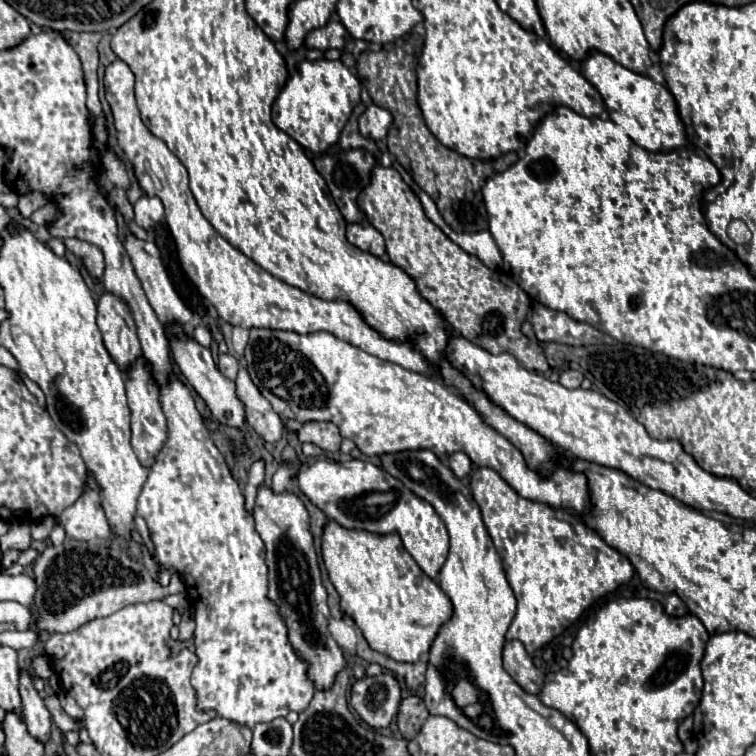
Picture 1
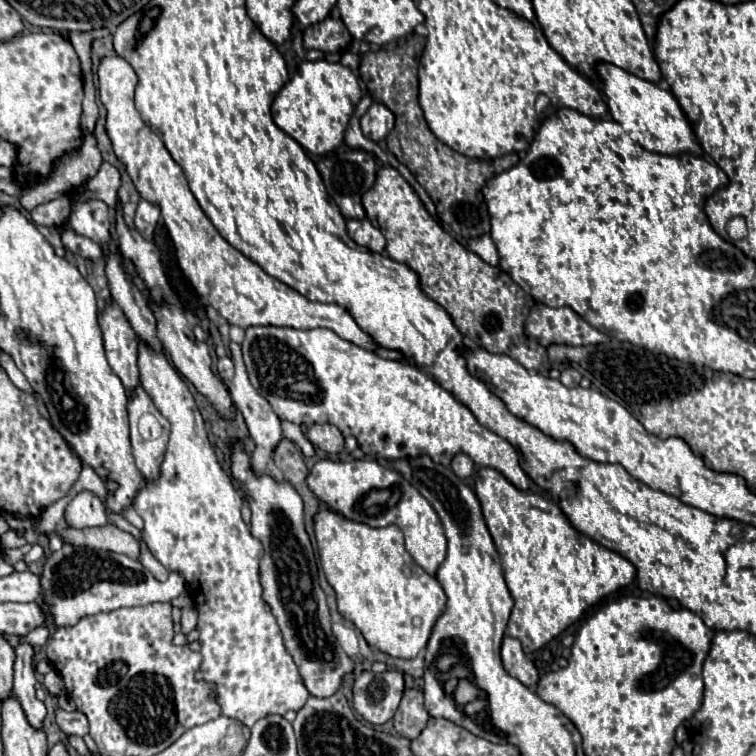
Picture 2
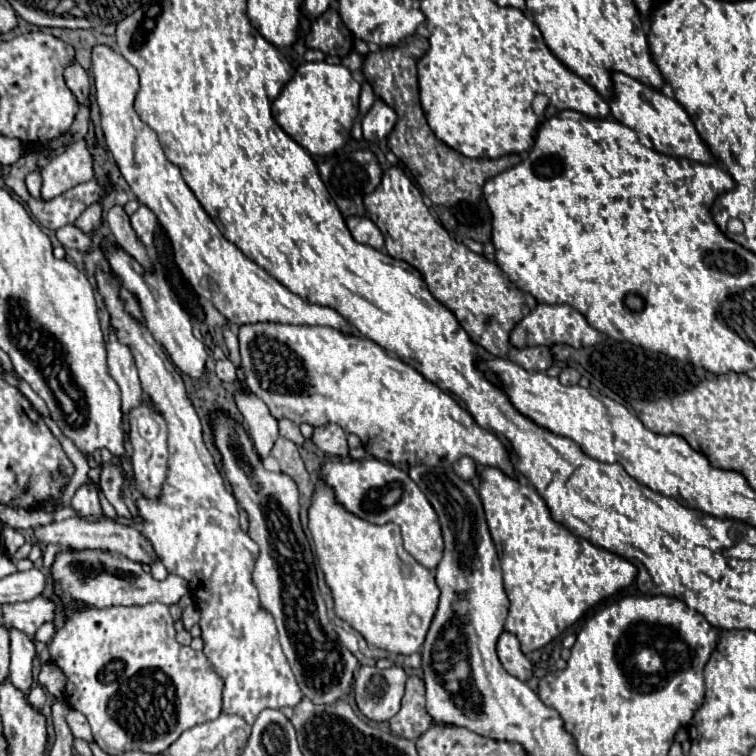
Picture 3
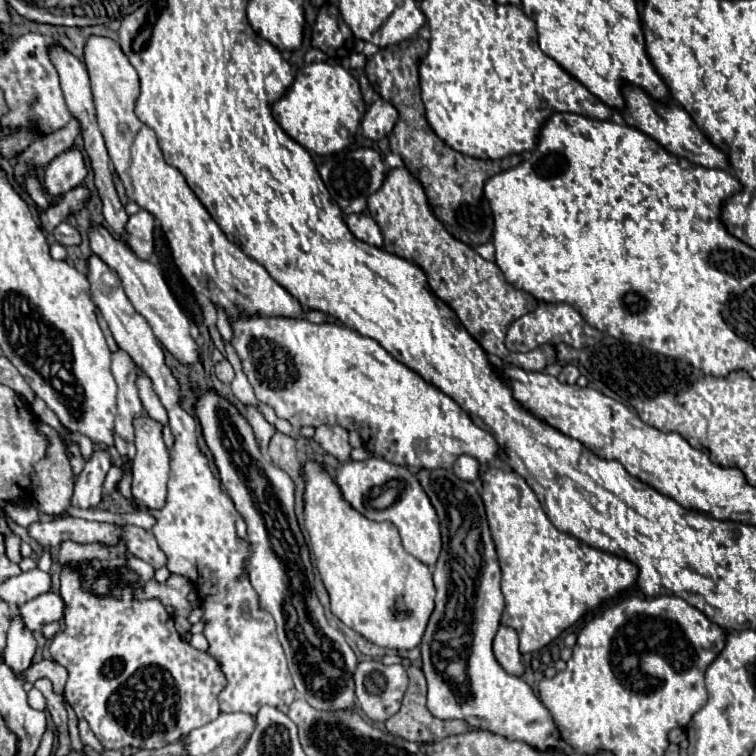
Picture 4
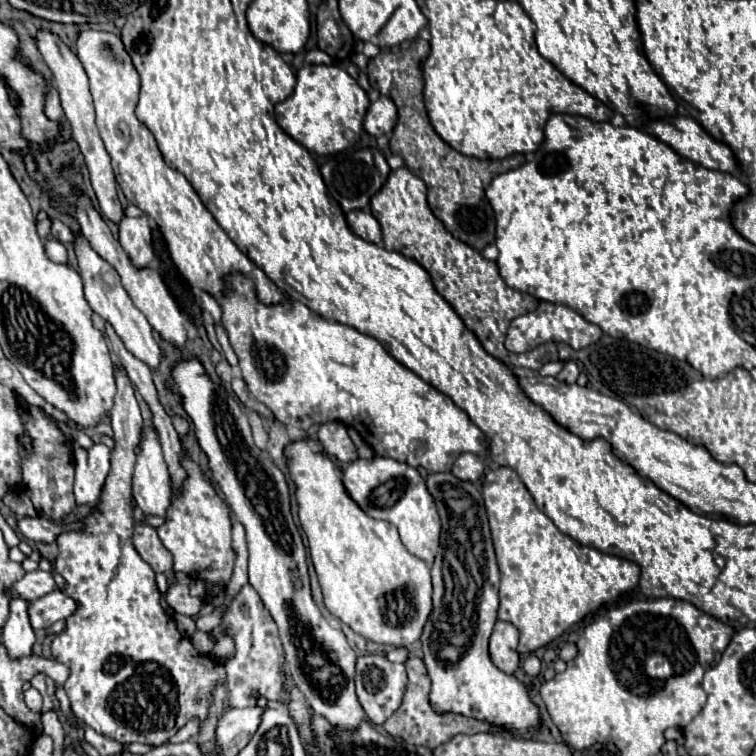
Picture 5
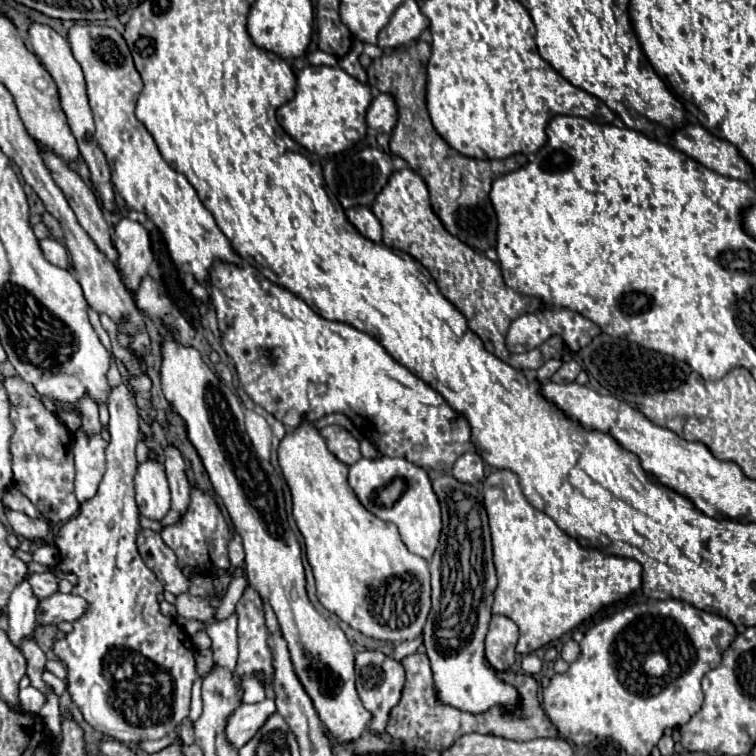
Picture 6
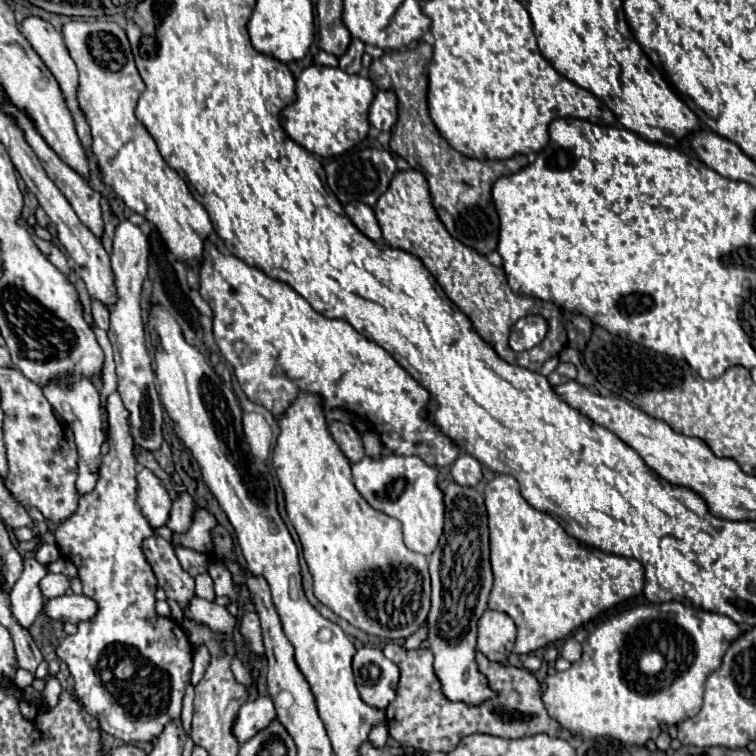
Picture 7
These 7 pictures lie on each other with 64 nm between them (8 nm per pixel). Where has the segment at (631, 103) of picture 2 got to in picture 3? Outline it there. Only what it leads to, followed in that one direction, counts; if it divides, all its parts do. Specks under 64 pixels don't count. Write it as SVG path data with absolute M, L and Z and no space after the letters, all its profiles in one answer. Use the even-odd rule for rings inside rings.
M620 72L614 74L612 80L614 80L614 98L610 102L610 110L618 122L626 124L634 132L640 132L640 136L648 138L652 148L656 148L658 152L664 152L668 156L684 156L684 158L696 160L700 164L718 162L712 156L712 152L708 150L708 146L704 144L704 140L700 138L700 134L696 132L686 110L674 98L668 98L662 92L652 90L652 88L644 86L642 82L634 80L626 74L620 74Z

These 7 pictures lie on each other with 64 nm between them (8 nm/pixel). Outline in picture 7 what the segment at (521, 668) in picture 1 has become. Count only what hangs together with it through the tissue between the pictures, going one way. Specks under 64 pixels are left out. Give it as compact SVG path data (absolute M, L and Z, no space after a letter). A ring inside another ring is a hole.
M486 610L478 620L478 650L492 662L504 662L512 652L516 640L516 626L504 612Z

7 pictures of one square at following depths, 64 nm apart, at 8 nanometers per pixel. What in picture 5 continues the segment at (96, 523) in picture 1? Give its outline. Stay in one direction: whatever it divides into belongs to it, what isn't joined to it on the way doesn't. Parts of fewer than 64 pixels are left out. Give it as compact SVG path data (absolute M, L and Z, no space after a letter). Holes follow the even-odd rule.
M92 444L92 448L76 448L74 450L74 464L76 464L76 482L74 482L74 496L76 502L94 504L100 496L100 488L104 486L110 448L106 444Z

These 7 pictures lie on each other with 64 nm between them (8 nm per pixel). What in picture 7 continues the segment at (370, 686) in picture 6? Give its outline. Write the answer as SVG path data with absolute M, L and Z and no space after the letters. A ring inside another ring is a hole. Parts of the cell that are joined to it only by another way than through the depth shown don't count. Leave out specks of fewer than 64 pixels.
M364 646L352 658L356 688L362 700L374 708L386 708L396 696L398 668L380 648ZM378 724L376 728L372 728L368 740L370 740L372 746L382 748L382 746L386 744L386 740L388 740L388 726L386 726L386 724Z

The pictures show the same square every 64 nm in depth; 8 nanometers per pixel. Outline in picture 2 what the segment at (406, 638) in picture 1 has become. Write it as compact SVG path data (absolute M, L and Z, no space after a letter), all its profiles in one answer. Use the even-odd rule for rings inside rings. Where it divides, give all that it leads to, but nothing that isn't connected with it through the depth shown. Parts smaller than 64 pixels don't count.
M320 504L314 516L314 534L320 564L336 592L342 618L352 622L370 646L394 658L416 658L428 642L440 608L444 608L444 590L406 552L402 530L394 524L372 528Z

